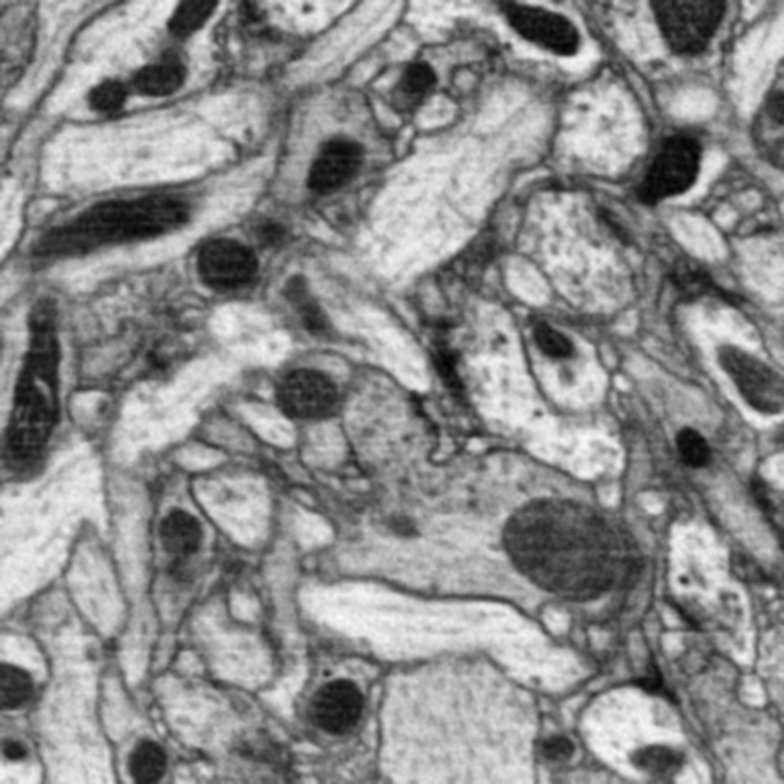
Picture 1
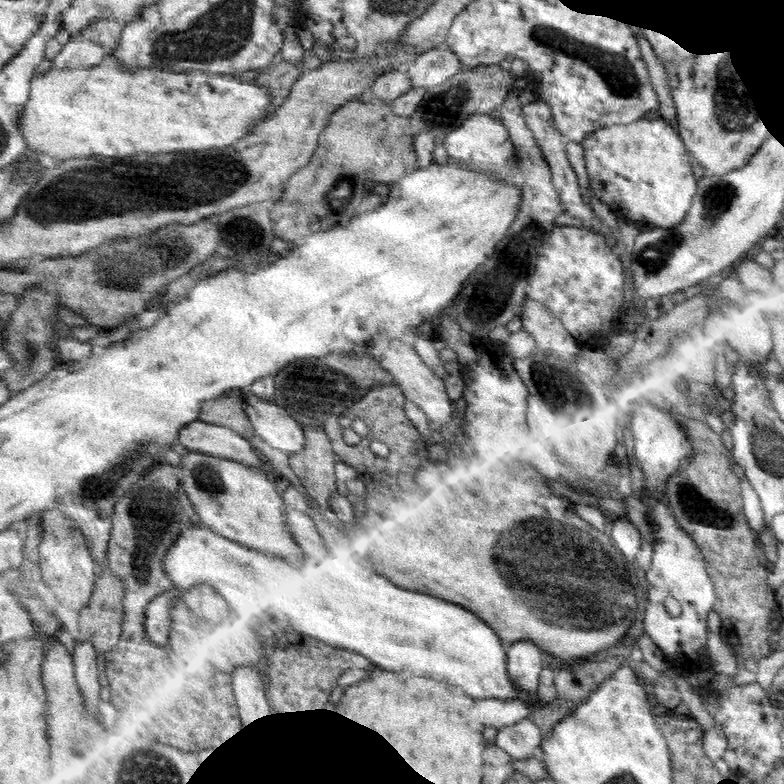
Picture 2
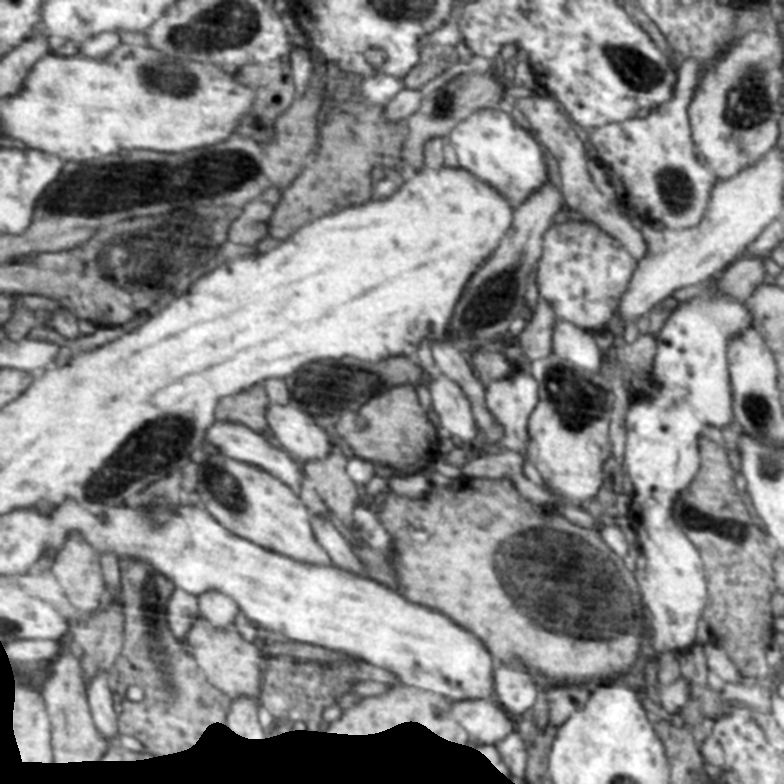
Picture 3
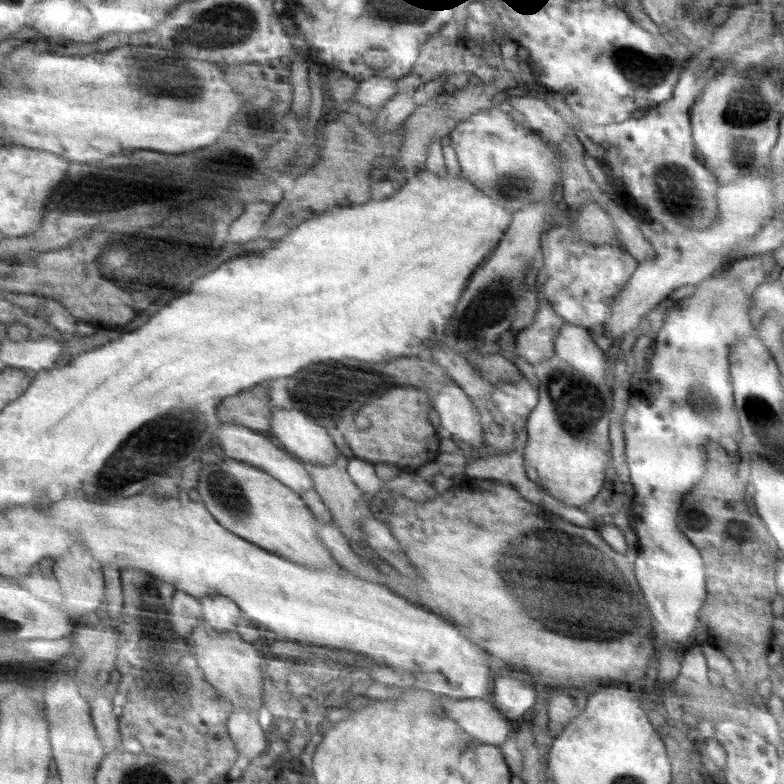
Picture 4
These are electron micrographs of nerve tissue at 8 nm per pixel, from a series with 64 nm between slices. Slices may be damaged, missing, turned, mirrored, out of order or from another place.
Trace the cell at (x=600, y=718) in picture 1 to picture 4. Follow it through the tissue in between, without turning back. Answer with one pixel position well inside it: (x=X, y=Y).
(x=611, y=759)

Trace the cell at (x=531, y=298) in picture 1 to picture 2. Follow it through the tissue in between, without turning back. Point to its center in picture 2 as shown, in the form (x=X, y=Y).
(x=551, y=336)

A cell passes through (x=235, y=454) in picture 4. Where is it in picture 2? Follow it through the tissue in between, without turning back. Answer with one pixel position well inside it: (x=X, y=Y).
(x=205, y=438)

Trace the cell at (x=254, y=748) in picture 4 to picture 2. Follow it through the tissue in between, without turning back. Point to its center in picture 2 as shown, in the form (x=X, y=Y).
(x=255, y=709)

